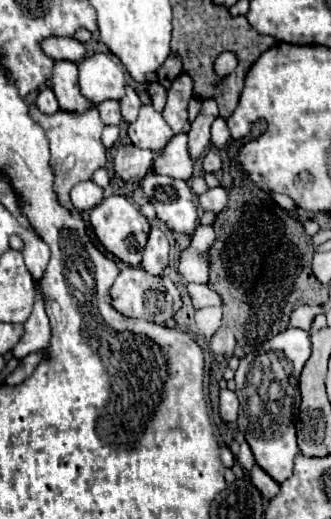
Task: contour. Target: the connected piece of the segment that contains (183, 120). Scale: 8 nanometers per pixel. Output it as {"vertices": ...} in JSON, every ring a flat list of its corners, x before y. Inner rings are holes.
{"vertices":[[184,72,178,76,178,80,174,80,174,84,168,90,168,102,162,116,176,134,190,130,188,102,192,98,192,88,194,88,192,78,188,72]]}

